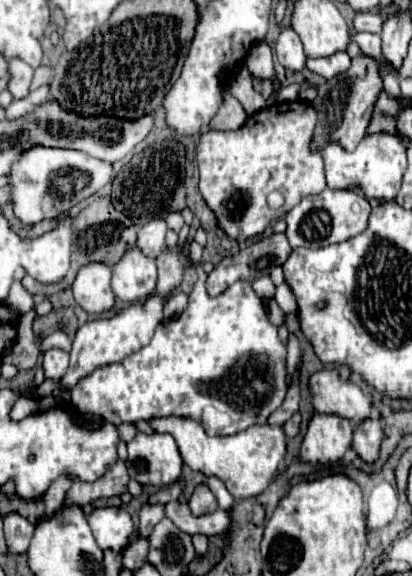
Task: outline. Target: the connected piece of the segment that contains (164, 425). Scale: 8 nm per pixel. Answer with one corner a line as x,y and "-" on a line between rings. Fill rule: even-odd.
152,417
148,419
150,427
156,433
170,433
176,439
176,445
180,449
182,461
204,475
216,475
226,483
226,489
234,495
234,499
246,499
256,497
262,493
272,477
278,471
280,461
286,453
286,435
282,427
272,425
254,425
246,431
240,431
236,435
228,437
210,437
200,421
188,419
188,417

